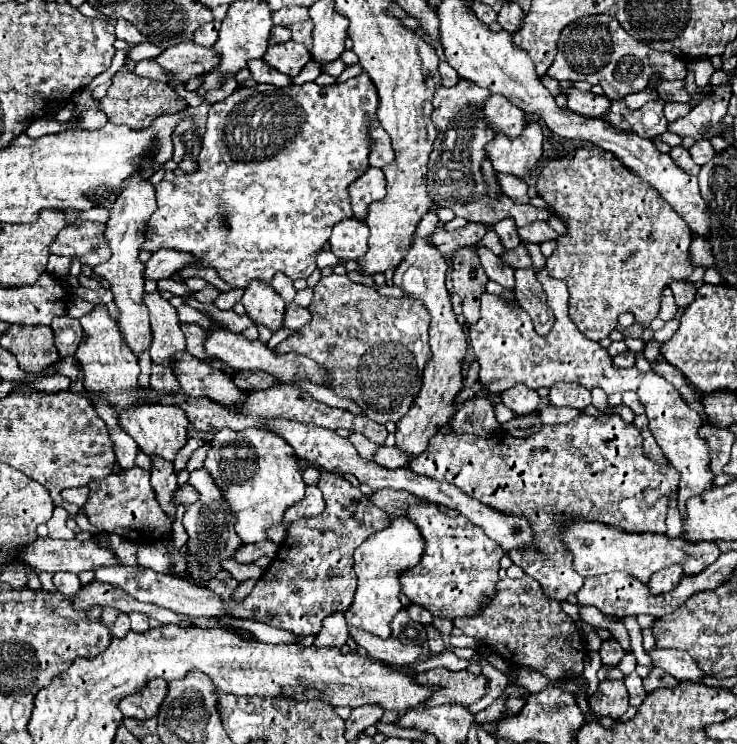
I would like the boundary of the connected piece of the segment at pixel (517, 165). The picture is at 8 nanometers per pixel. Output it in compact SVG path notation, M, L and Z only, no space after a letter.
M529 122L519 138L497 134L487 146L487 156L495 172L513 174L521 180L529 174L543 156L543 132L539 122Z

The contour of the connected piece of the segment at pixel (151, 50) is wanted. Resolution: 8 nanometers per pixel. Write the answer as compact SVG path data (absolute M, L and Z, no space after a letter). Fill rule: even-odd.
M141 42L141 44L137 44L137 46L131 46L131 48L127 50L127 56L125 56L125 66L127 66L129 60L139 62L139 60L145 60L145 58L155 58L159 52L161 52L161 50L159 50L157 46L147 44L147 42Z

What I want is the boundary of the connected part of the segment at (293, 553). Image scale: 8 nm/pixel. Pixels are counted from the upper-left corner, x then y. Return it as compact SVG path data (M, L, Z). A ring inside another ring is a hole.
M321 472L317 486L323 492L323 498L327 504L325 512L319 514L317 518L303 518L301 522L295 522L287 530L287 538L279 546L277 556L273 558L271 566L265 568L265 574L257 580L255 588L247 596L247 600L241 604L233 604L235 616L259 620L263 624L293 632L297 636L307 636L307 634L317 634L321 630L321 620L327 614L345 612L351 606L355 586L357 586L357 576L353 572L353 552L371 534L387 528L391 524L391 520L385 510L377 508L365 494L361 494L359 488L351 486L341 474Z

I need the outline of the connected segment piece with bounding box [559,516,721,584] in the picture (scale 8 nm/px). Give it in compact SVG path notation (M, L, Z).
M573 516L567 520L561 528L561 542L571 550L575 570L579 576L599 576L599 574L609 574L609 572L627 572L641 582L649 582L651 574L659 572L665 566L671 564L681 564L685 574L697 574L711 566L721 550L717 548L715 542L699 542L699 544L687 544L683 538L669 538L665 534L637 534L637 532L627 532L627 530L617 530L617 526L609 526L603 522L593 522L581 516Z

